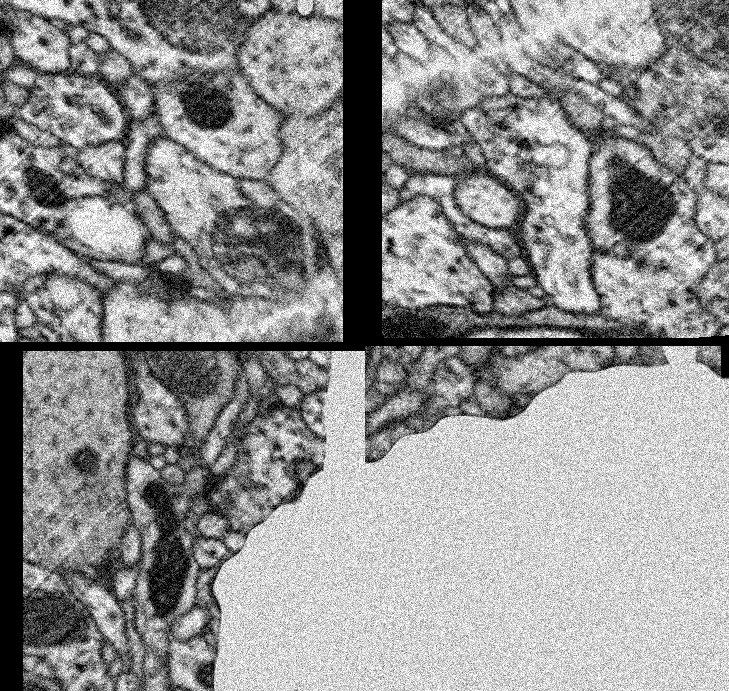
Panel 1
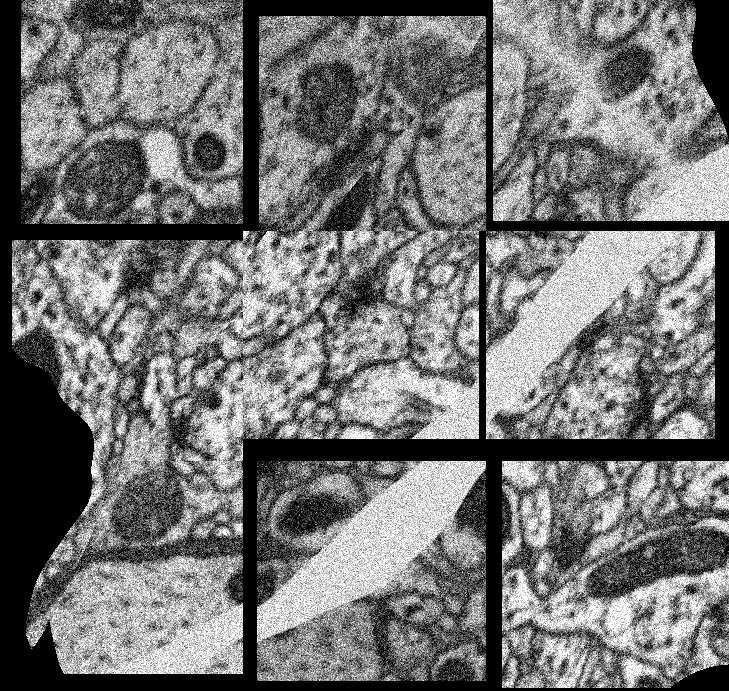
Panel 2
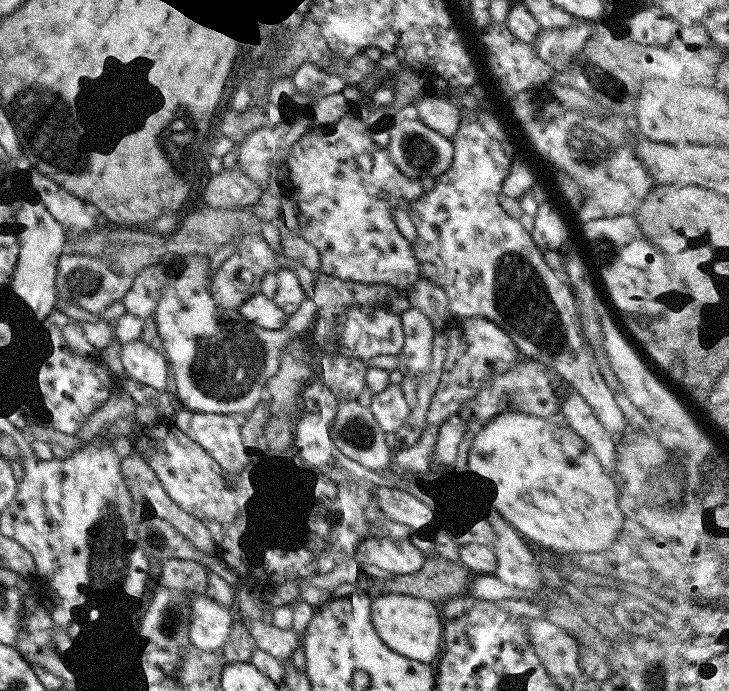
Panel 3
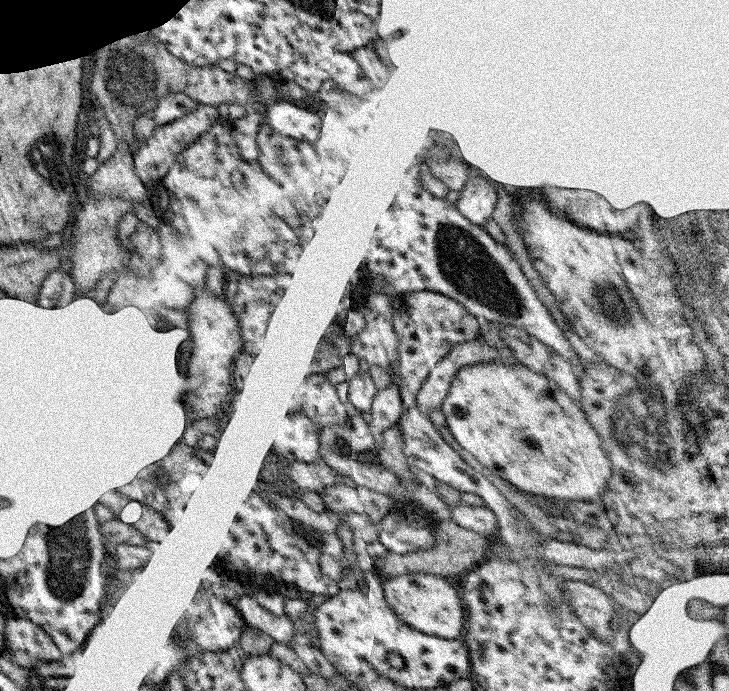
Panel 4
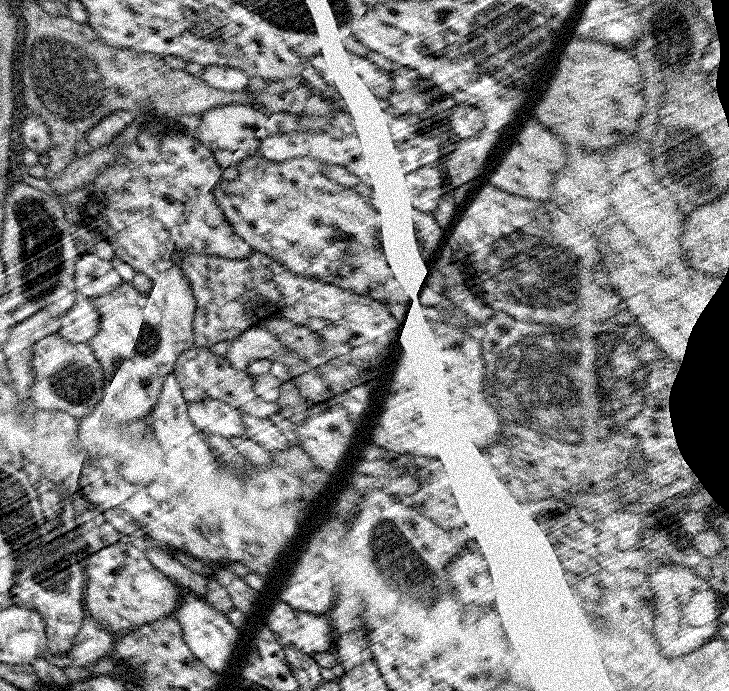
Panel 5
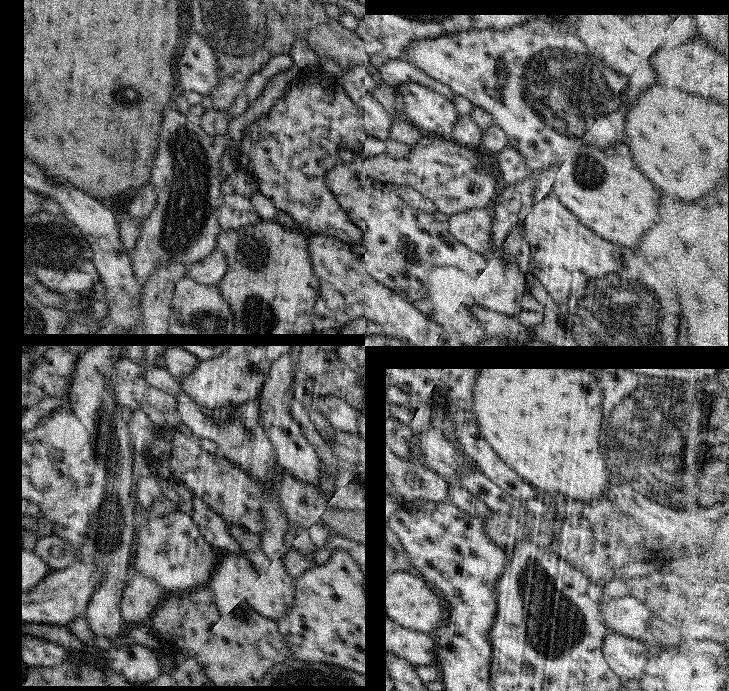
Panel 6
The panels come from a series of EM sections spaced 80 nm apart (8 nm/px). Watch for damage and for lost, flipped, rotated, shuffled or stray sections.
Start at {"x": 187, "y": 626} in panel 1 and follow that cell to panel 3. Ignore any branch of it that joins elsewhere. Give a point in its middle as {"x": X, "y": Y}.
{"x": 260, "y": 310}

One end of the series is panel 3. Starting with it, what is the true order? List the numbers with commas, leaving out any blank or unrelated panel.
3, 4, 2, 5, 6, 1

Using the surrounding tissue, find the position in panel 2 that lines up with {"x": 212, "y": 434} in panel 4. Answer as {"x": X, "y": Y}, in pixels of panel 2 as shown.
{"x": 512, "y": 420}

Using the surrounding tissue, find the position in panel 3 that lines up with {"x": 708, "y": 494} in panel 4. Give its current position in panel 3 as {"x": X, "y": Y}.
{"x": 711, "y": 557}

